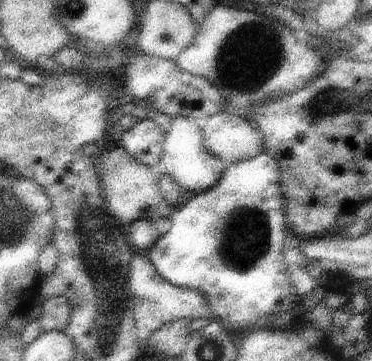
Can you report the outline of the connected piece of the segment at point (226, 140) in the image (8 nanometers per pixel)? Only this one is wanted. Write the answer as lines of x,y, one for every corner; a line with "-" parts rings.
214,113
201,124
205,146
225,167
264,152
265,134
247,118

